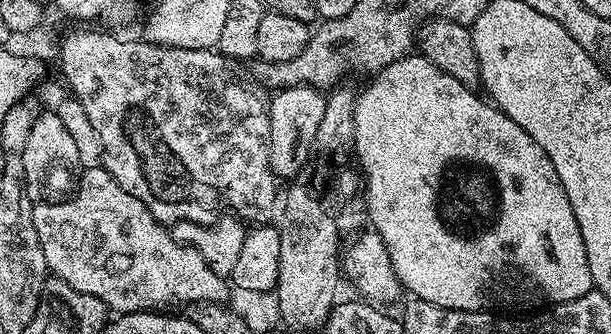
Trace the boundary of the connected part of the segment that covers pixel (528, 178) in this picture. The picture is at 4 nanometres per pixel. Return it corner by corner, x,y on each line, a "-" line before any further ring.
408,53
402,59
393,61
385,69
374,76
375,79
364,91
358,92
355,101
355,146
354,158
359,158
359,167
367,174
367,217
370,226
385,241
385,249
389,249
389,261
393,261
393,273
397,273
402,290
421,301
429,301
433,305
441,305
447,311
475,311
475,303
479,303
479,271
483,271
483,263
491,263
495,259
495,247
503,251
511,251
511,259
519,259
519,263
527,263
531,271
535,271
535,279
555,295
555,304
573,301
577,297
585,297
585,293
593,290
589,261
585,253
585,241
581,241
581,229
577,225
577,217
573,217
573,205
569,205
569,197
565,197
565,189
561,185
561,177
557,177
557,169
553,169
553,161
547,154
498,107
492,105
482,94
472,88
461,85
449,73
437,69
433,61
429,61
422,53

